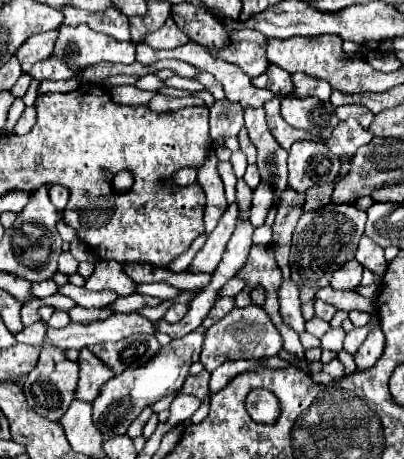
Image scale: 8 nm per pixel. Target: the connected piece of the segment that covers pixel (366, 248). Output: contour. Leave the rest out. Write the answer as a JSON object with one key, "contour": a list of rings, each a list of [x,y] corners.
{"contour":[[[364,236],[360,240],[360,246],[358,246],[358,252],[356,252],[356,260],[372,270],[374,274],[384,274],[386,272],[386,260],[384,260],[384,248],[380,248],[372,238]]]}

